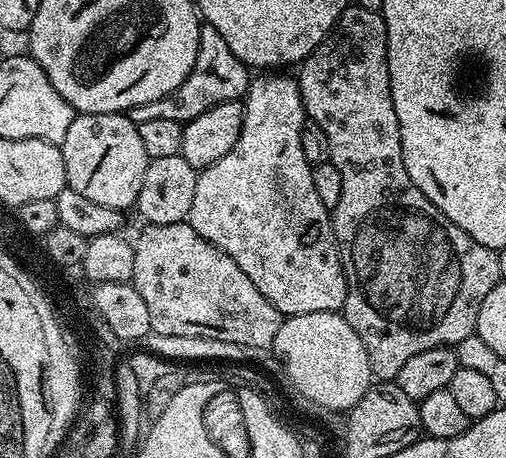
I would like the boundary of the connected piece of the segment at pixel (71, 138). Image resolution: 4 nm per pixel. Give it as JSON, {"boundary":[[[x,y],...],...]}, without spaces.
{"boundary":[[[77,114],[70,121],[70,129],[66,129],[66,137],[58,146],[66,169],[66,186],[74,189],[74,193],[82,193],[82,197],[87,197],[89,201],[97,205],[110,205],[110,209],[118,209],[122,213],[127,212],[127,207],[135,208],[138,189],[142,189],[142,177],[146,177],[150,160],[138,137],[136,124],[131,123],[127,114]]]}

